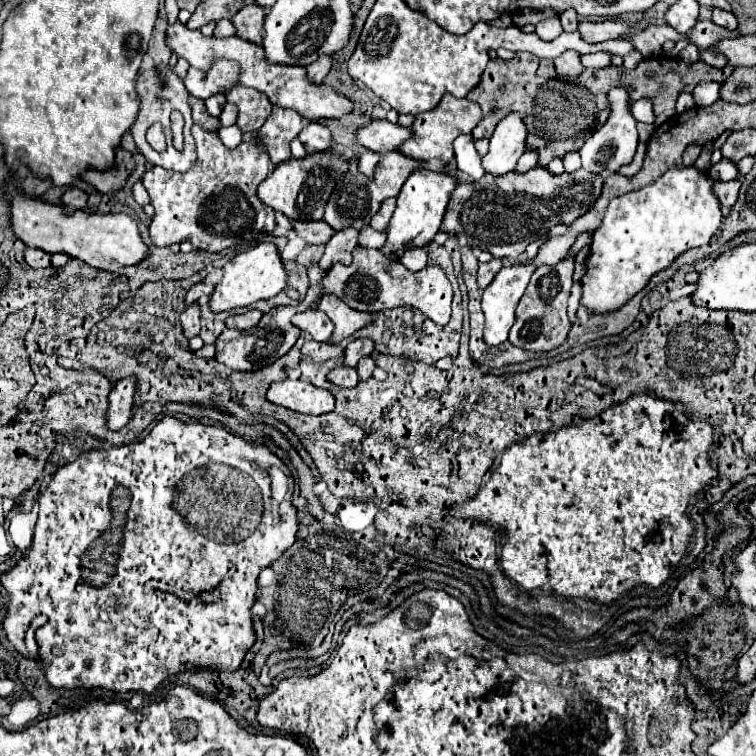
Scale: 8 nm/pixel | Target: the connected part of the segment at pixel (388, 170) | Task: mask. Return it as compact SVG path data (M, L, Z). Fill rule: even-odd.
M390 152L390 154L384 154L382 160L376 164L376 170L374 170L374 176L368 178L360 172L356 174L350 174L350 172L344 172L340 176L340 180L336 182L332 194L330 194L330 200L326 202L326 208L324 208L324 222L328 226L332 226L336 232L338 230L346 230L346 228L356 228L356 230L362 230L364 226L370 224L370 218L378 212L380 204L390 198L390 196L398 196L402 184L406 182L406 176L410 176L416 168L422 168L424 162L418 162L418 160L412 160L400 152Z

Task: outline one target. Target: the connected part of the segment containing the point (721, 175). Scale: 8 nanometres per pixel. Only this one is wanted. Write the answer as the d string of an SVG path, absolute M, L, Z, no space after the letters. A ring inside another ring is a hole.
M720 160L718 162L718 172L708 172L708 176L712 178L712 180L720 180L720 182L728 182L728 180L734 180L734 176L736 176L736 164L730 164L728 160Z

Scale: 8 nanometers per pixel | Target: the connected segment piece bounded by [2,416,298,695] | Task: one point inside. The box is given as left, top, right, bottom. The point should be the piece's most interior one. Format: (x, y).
(77, 500)

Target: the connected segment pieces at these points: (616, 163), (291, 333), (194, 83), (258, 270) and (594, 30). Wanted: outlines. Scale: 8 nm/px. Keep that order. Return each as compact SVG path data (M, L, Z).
M612 88L608 92L608 102L610 102L610 118L606 120L606 124L596 130L580 148L580 158L582 158L582 168L588 172L594 172L602 178L608 178L612 174L618 172L620 166L630 164L634 154L636 154L636 146L638 146L638 130L636 130L636 120L630 116L630 102L628 102L628 94L624 88Z
M282 306L276 308L274 316L268 322L260 322L256 332L234 332L230 328L224 328L224 332L216 340L216 360L234 372L252 372L274 364L296 344L300 336L300 332L290 324L290 318L294 314L296 314L294 306Z
M226 58L214 59L208 70L188 68L184 86L190 92L190 96L198 100L206 100L214 94L226 94L234 86L240 84L240 66L233 60Z
M262 242L242 254L236 254L224 268L222 280L214 286L214 292L210 296L210 310L212 312L224 312L234 308L248 308L250 304L258 300L268 300L282 292L286 288L286 272L280 262L280 254L274 244Z
M580 22L578 32L584 42L596 44L596 42L606 42L610 38L618 38L622 32L626 32L634 24L624 24L624 22Z

